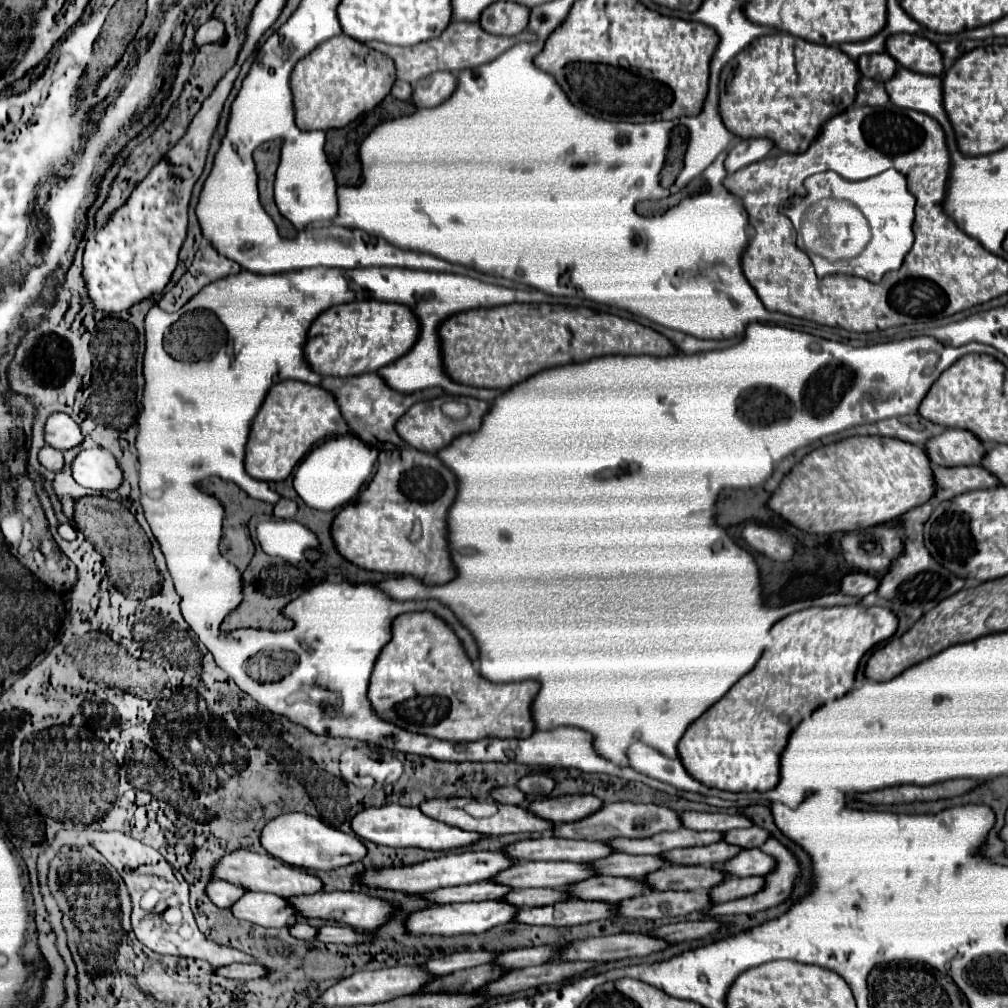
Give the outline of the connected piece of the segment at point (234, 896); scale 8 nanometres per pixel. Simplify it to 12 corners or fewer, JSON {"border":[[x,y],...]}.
{"border":[[226,881],[206,885],[208,899],[228,909],[246,891]]}

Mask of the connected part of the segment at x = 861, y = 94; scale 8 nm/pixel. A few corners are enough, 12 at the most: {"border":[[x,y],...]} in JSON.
{"border":[[860,77],[858,105],[886,105],[884,83]]}

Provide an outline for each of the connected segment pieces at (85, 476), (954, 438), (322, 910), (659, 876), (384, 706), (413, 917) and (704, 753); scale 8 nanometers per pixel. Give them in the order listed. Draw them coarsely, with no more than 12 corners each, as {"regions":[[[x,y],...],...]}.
{"regions":[[[82,449],[72,477],[94,493],[118,489],[118,461],[104,449]],[[964,429],[926,441],[930,463],[980,465],[982,443]],[[354,891],[288,897],[298,917],[354,929],[386,923],[392,905]],[[666,865],[644,879],[652,891],[698,891],[724,875],[712,867]],[[402,613],[366,697],[446,741],[530,737],[538,681],[490,683],[434,613]],[[504,901],[428,905],[406,917],[410,935],[484,933],[514,919]],[[810,607],[686,729],[702,785],[768,791],[798,723],[848,693],[886,607]]]}

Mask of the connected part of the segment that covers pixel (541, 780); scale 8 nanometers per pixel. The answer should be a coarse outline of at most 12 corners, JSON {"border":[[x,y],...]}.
{"border":[[526,775],[516,787],[528,797],[548,795],[554,781],[546,775]]}

